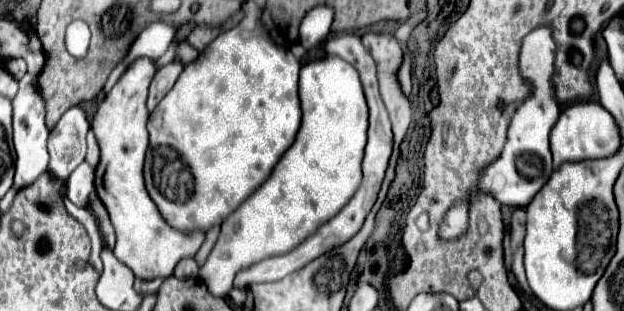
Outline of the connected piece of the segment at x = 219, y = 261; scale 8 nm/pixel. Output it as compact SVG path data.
M338 56L304 64L300 72L300 100L302 126L296 142L284 152L270 178L222 222L218 242L200 268L200 278L214 288L226 290L232 286L238 270L296 248L322 222L336 216L362 182L368 104L356 68Z

